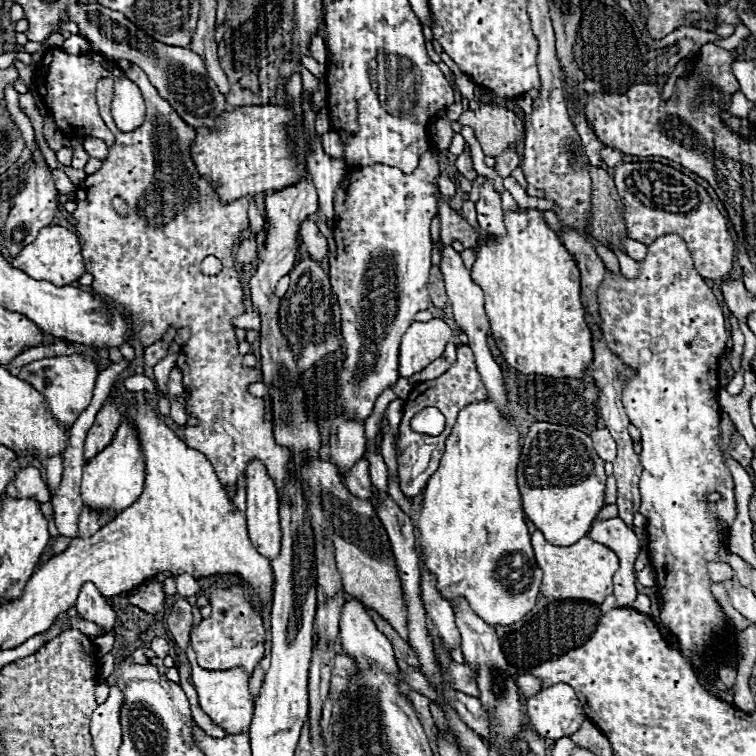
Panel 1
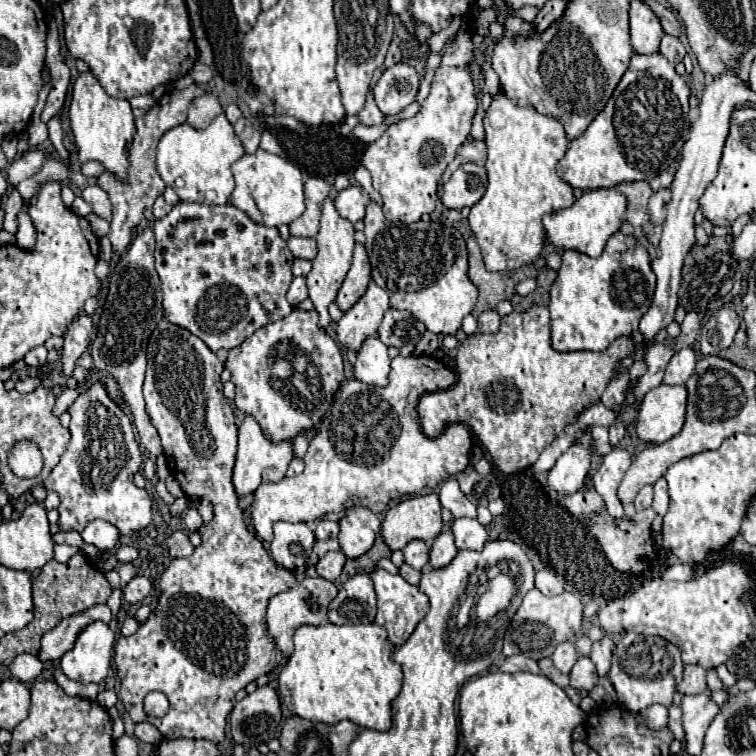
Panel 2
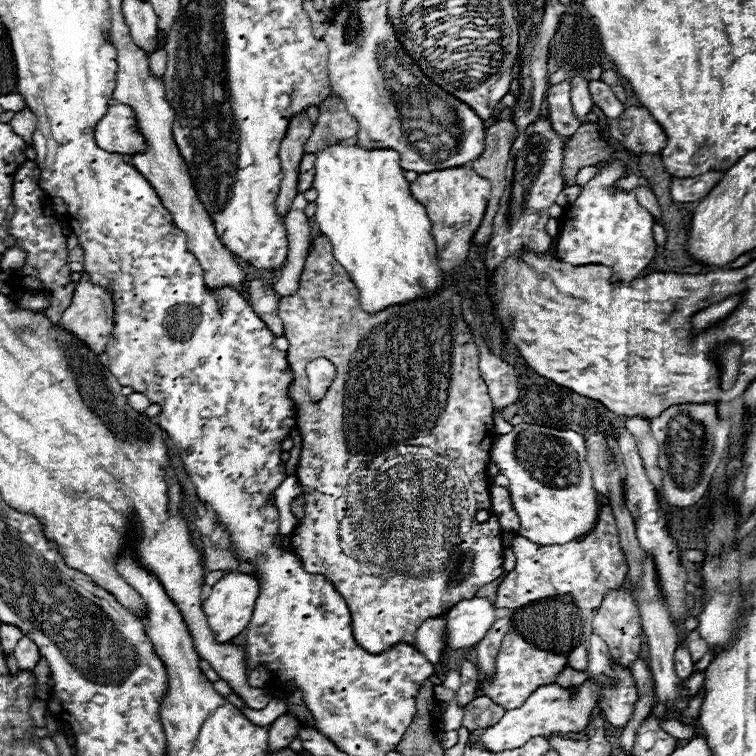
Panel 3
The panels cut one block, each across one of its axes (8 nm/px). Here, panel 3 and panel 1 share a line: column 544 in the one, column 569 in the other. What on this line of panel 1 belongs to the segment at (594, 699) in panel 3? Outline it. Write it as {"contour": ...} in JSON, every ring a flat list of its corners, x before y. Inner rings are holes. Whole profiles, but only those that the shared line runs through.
{"contour":[[554,684,542,688,526,702,532,728,544,736,558,740,572,736,586,720,584,708,568,684]]}

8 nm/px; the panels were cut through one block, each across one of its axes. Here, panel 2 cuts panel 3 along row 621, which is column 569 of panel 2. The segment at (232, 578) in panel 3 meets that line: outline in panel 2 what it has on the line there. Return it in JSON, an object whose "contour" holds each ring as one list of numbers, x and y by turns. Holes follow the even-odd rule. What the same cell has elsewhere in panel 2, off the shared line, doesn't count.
{"contour":[[600,188,584,192,570,208,552,212,544,216,546,242,562,250,578,250,592,258,598,258,608,242,608,238,620,228,626,214,626,198,614,188]]}

